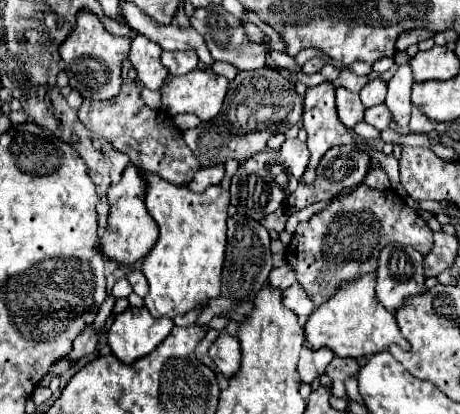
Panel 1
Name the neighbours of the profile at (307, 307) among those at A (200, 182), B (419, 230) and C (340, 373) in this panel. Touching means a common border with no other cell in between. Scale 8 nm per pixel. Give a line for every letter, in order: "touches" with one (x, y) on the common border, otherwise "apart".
A: apart
B: touches (307, 292)
C: apart

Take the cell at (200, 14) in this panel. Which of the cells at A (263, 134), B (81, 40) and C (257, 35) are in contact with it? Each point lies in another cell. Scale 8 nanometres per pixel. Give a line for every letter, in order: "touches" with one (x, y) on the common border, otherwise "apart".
A: touches (251, 69)
B: apart
C: touches (248, 37)

